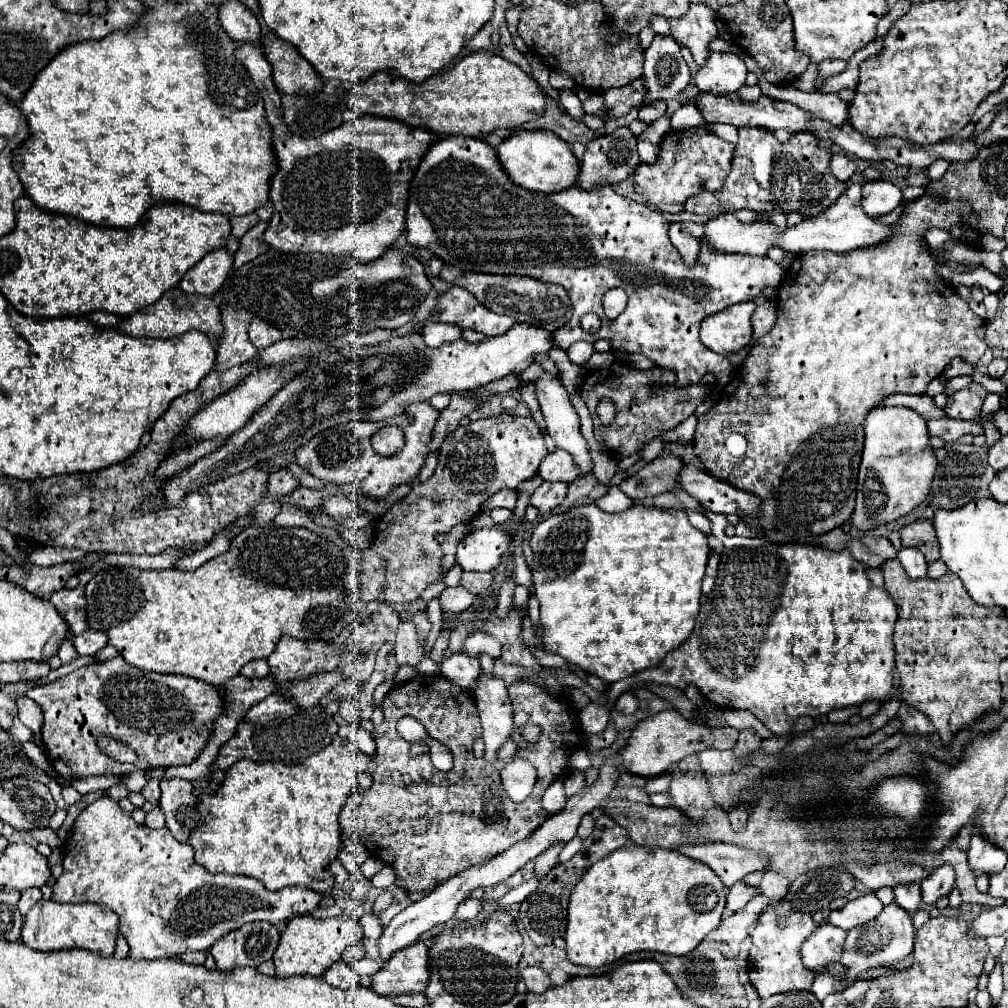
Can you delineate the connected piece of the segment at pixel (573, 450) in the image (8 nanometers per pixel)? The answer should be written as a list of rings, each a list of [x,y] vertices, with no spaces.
[[[544,370],[544,372],[534,380],[534,386],[536,386],[536,398],[538,398],[538,404],[540,404],[540,410],[542,410],[544,420],[546,420],[546,430],[548,430],[548,434],[552,436],[552,440],[554,440],[560,448],[564,448],[566,452],[570,452],[570,454],[574,456],[574,462],[582,468],[584,476],[592,474],[592,462],[590,462],[590,454],[588,454],[588,450],[586,450],[586,440],[584,440],[582,434],[580,434],[578,414],[576,414],[574,406],[570,404],[568,392],[566,392],[566,388],[562,386],[560,378]]]

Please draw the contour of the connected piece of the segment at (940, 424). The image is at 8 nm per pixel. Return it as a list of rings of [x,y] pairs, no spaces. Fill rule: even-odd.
[[[942,418],[942,420],[930,420],[928,422],[930,436],[944,438],[946,442],[956,442],[960,436],[966,434],[984,434],[984,428],[976,422],[962,422],[962,420],[952,420],[952,418]]]

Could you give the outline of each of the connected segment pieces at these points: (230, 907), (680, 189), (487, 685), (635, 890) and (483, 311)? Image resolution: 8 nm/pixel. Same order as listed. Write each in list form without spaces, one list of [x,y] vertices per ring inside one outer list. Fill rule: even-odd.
[[[100,798],[92,804],[88,804],[80,816],[76,818],[74,822],[74,828],[72,828],[72,834],[66,838],[66,856],[64,856],[64,872],[60,874],[60,878],[56,880],[56,884],[52,886],[52,900],[54,902],[94,902],[94,904],[102,904],[102,906],[110,906],[110,910],[114,910],[118,916],[120,916],[120,934],[128,940],[130,944],[130,958],[138,958],[138,960],[154,960],[154,958],[174,958],[174,956],[180,956],[184,952],[194,952],[194,950],[210,950],[210,946],[222,938],[224,934],[228,934],[230,930],[246,924],[246,922],[256,922],[256,920],[264,920],[264,922],[270,922],[270,924],[278,924],[280,920],[290,920],[294,916],[310,916],[318,902],[324,898],[322,894],[318,892],[312,892],[312,890],[306,890],[306,888],[282,888],[282,890],[266,890],[262,882],[254,880],[254,878],[248,878],[248,876],[230,876],[230,874],[208,874],[200,864],[194,862],[194,850],[188,846],[188,844],[182,844],[178,842],[172,832],[168,828],[160,828],[160,830],[152,830],[152,828],[146,828],[146,826],[140,826],[132,820],[130,814],[126,814],[116,800],[112,798]]]
[[[702,126],[668,132],[660,142],[654,164],[640,164],[634,174],[634,190],[662,212],[684,212],[684,202],[702,190],[720,190],[730,174],[734,146]]]
[[[482,672],[474,688],[474,698],[484,728],[482,738],[486,742],[486,754],[496,756],[494,752],[508,740],[508,734],[514,730],[514,714],[504,680]]]
[[[626,844],[624,848],[618,848],[610,856],[596,862],[572,890],[568,906],[568,930],[564,936],[568,958],[578,966],[598,968],[640,950],[684,956],[692,952],[708,932],[718,928],[726,894],[728,888],[710,866],[674,850]]]
[[[452,286],[438,296],[434,314],[436,320],[454,324],[462,330],[470,328],[482,332],[488,338],[502,336],[506,334],[506,330],[510,330],[510,326],[514,326],[514,318],[494,314],[492,310],[478,304],[478,300],[472,294],[468,294],[458,286]]]

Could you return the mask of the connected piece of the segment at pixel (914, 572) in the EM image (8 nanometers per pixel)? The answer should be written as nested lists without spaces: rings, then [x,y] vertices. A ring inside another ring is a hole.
[[[902,548],[898,552],[898,560],[902,562],[902,568],[912,580],[926,576],[926,560],[922,558],[922,552],[916,548]]]

